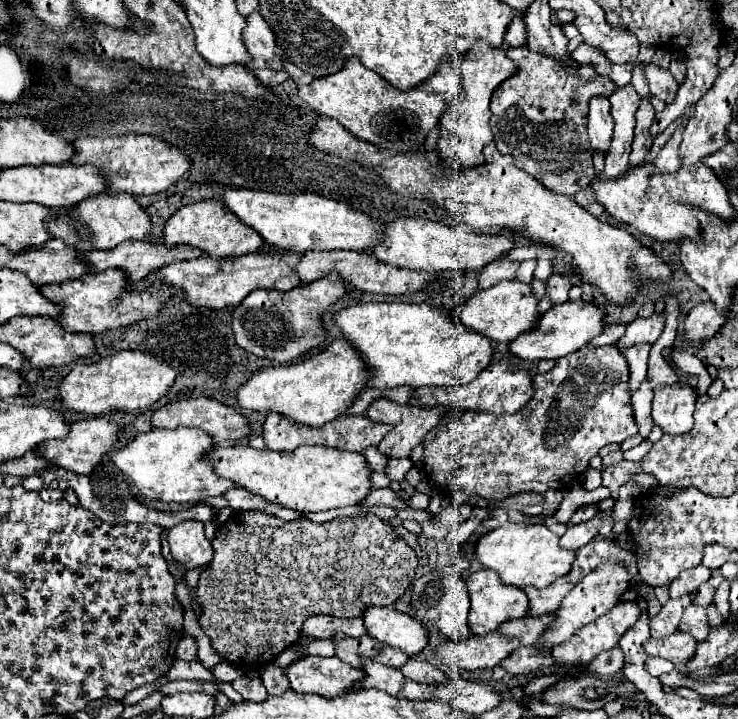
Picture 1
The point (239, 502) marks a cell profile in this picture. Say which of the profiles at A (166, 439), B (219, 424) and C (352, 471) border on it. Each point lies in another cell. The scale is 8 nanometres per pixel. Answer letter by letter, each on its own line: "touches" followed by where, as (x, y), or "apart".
A: touches (227, 490)
B: apart
C: touches (269, 500)

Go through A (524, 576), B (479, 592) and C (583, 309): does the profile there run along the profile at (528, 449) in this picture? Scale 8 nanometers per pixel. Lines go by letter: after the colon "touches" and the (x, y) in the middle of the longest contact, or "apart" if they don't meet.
A: apart
B: apart
C: touches (565, 355)

